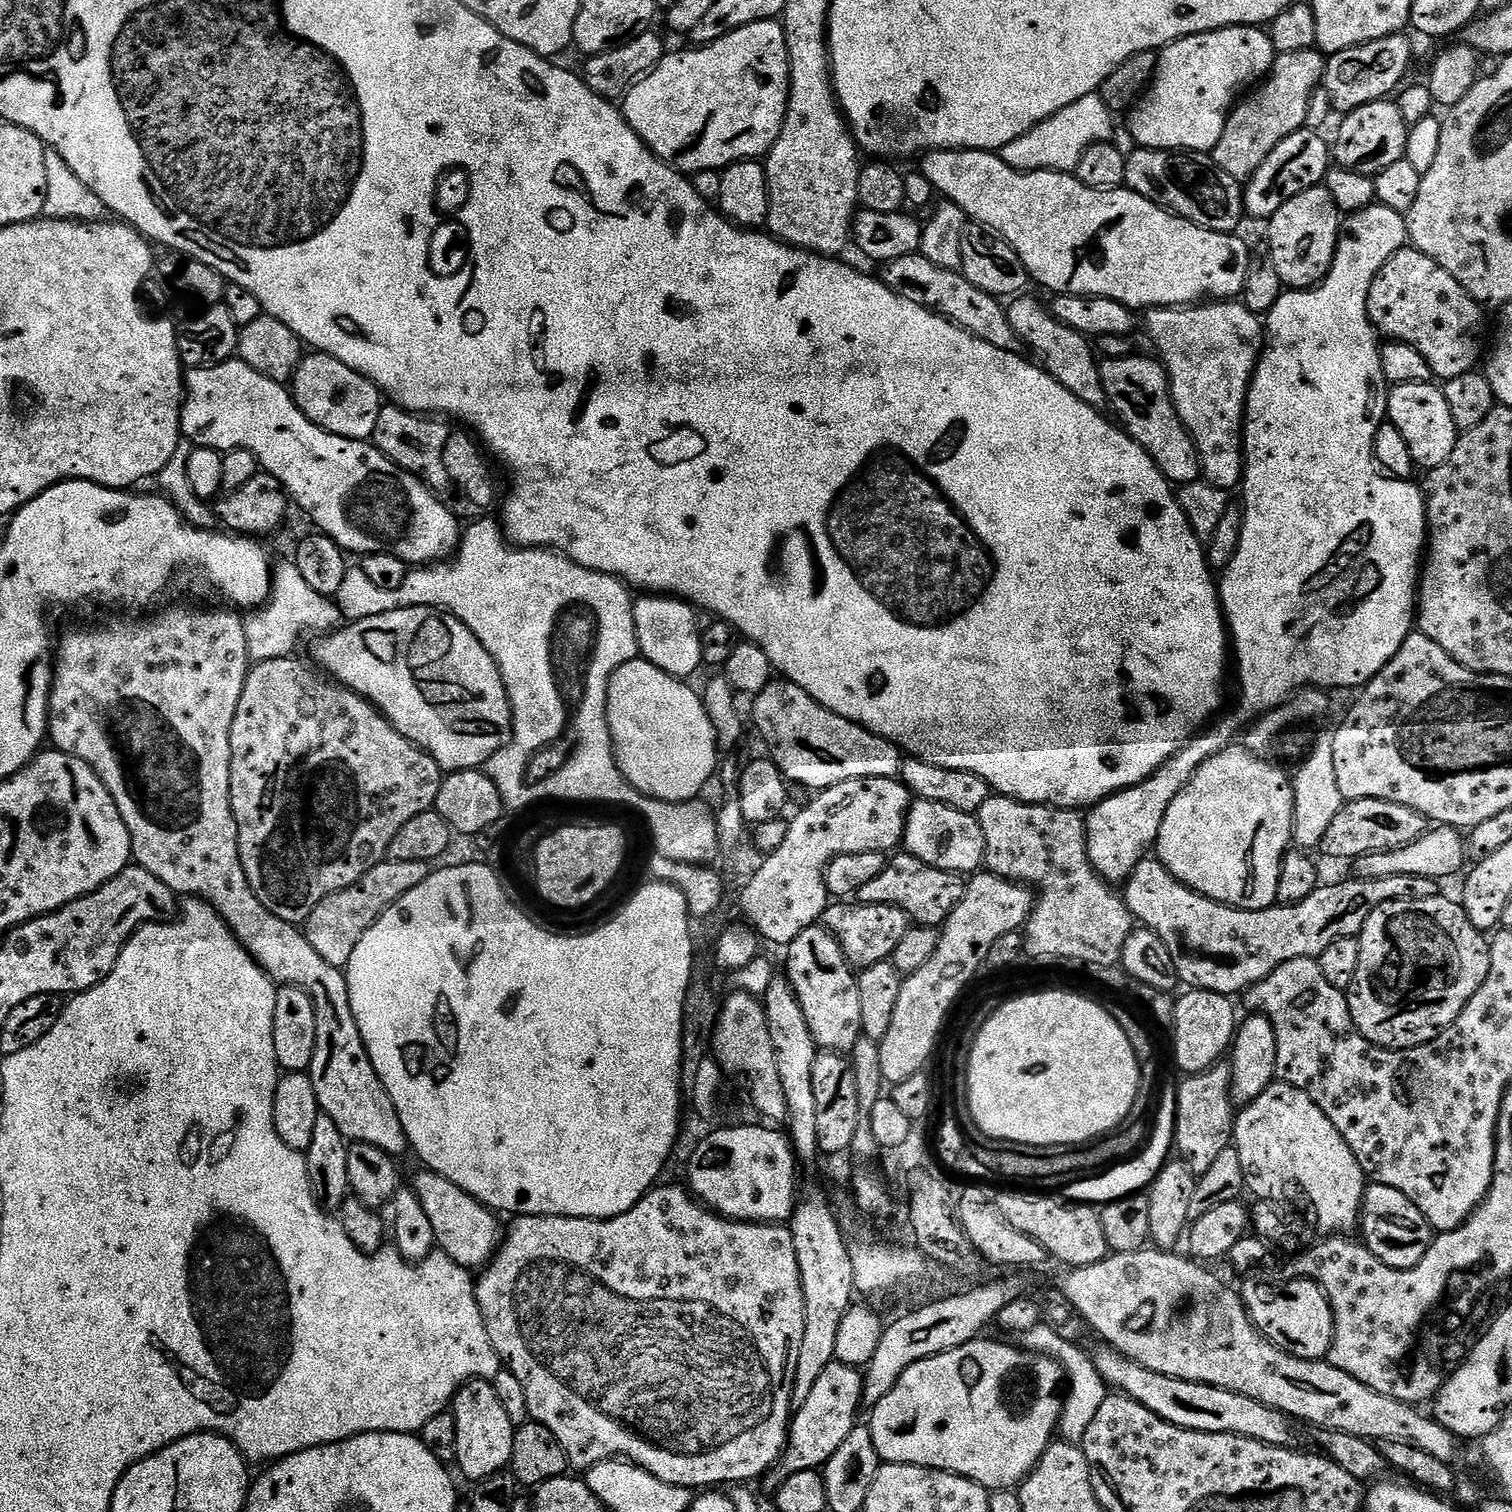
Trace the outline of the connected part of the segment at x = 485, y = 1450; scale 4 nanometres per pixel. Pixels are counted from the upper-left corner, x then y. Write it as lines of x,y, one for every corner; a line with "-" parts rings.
472,1380
464,1384
452,1399
450,1411
458,1426
458,1450
454,1464
460,1467
466,1479
479,1482
505,1471
511,1465
517,1425
510,1422
491,1382

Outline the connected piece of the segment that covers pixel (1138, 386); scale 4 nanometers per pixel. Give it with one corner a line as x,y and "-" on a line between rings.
1133,354
1117,360
1104,360
1100,364
1100,377
1102,386
1108,395
1108,404
1120,415
1119,423
1124,431
1132,437
1134,442
1138,442
1138,446
1142,446
1142,450
1146,450
1146,454
1150,454
1150,458
1154,458
1158,470
1162,470
1162,474
1168,479
1169,484
1183,486
1194,483
1199,481
1202,476
1196,443
1192,441
1192,435
1186,430
1186,426
1180,421
1180,416
1176,412
1172,393
1168,391
1168,373
1164,371
1164,366
1159,359
1149,356

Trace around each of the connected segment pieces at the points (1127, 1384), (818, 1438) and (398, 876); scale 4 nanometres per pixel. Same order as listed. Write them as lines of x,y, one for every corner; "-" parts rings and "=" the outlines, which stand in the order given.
1104,1346
1101,1349
1100,1353
1095,1353
1094,1361
1098,1374
1109,1389
1146,1406
1146,1410
1158,1414
1158,1418
1174,1426
1182,1426
1195,1432
1225,1432
1245,1436
1275,1448
1292,1448
1295,1445
1296,1432
1292,1429
1293,1421
1277,1408
1271,1408
1254,1398
1246,1398
1225,1388
1151,1372
1146,1366
1127,1360
1115,1348
=
835,1362
826,1366
826,1370
822,1370
822,1375
818,1377
818,1382
814,1382
806,1402
801,1408
795,1409
788,1426
788,1444
784,1448
784,1455
776,1461
775,1468
771,1468
763,1477
762,1485
768,1494
775,1494
790,1474
823,1469
834,1450
846,1442
846,1434
857,1427
856,1411
861,1411
863,1399
864,1377
861,1369
=
388,858
383,864
375,864
354,886
343,888
341,892
330,894
322,898
322,902
318,902
302,928
310,946
314,946
314,950
318,950
318,954
322,954
322,958
326,958
330,966
347,969
350,954
354,954
354,946
362,942
362,934
366,934
366,930
374,926
376,919
394,901
422,883
428,877
429,871
429,865
422,862
398,862

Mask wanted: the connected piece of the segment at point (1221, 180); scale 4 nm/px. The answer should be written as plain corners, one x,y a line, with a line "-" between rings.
1136,147
1126,159
1124,187
1142,194
1159,208
1215,232
1237,231
1240,219
1245,219
1244,188
1241,181
1230,178
1219,168
1211,155
1202,152
1182,152
1162,148

